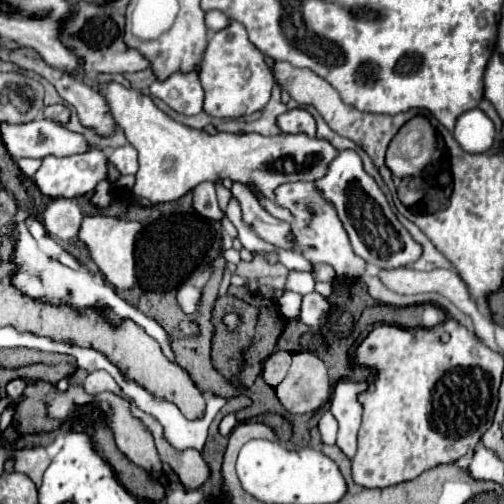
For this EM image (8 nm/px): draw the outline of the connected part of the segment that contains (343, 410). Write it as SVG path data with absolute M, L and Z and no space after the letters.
M340 379L332 391L330 397L330 413L336 417L340 429L338 429L338 439L336 445L344 451L346 457L354 457L356 453L356 433L360 429L360 419L362 419L362 403L358 401L360 393L368 389L370 381L348 381Z

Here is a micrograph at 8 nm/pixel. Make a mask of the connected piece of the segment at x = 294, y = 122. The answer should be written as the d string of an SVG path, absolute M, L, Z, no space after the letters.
M292 109L278 117L278 125L284 133L316 133L316 121L306 109Z

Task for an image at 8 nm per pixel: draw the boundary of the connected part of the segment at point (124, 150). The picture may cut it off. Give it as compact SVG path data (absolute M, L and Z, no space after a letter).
M126 143L126 145L118 147L118 149L114 149L108 159L116 165L116 169L118 169L122 175L134 175L134 173L138 171L136 149L134 149L130 143Z

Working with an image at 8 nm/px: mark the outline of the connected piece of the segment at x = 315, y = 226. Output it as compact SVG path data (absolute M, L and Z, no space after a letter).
M296 181L296 183L284 183L276 189L276 203L290 209L292 215L296 217L296 221L292 223L292 231L296 235L298 247L302 249L302 255L316 263L328 263L334 267L338 277L348 277L348 279L356 279L366 271L366 261L362 261L362 257L354 255L352 245L348 241L348 235L334 211L334 207L330 203L326 203L320 193L316 191L314 183L304 183L304 181Z

